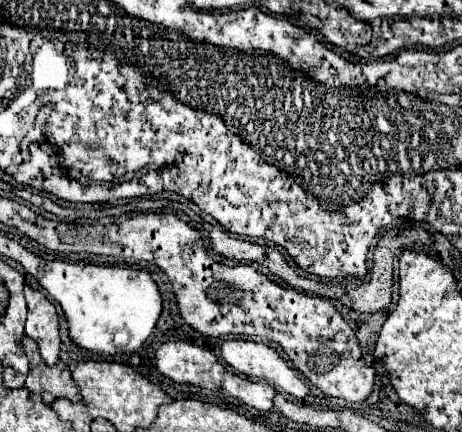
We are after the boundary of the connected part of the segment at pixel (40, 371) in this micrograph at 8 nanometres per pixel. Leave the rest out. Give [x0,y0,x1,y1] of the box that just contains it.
[23,337,79,405]

